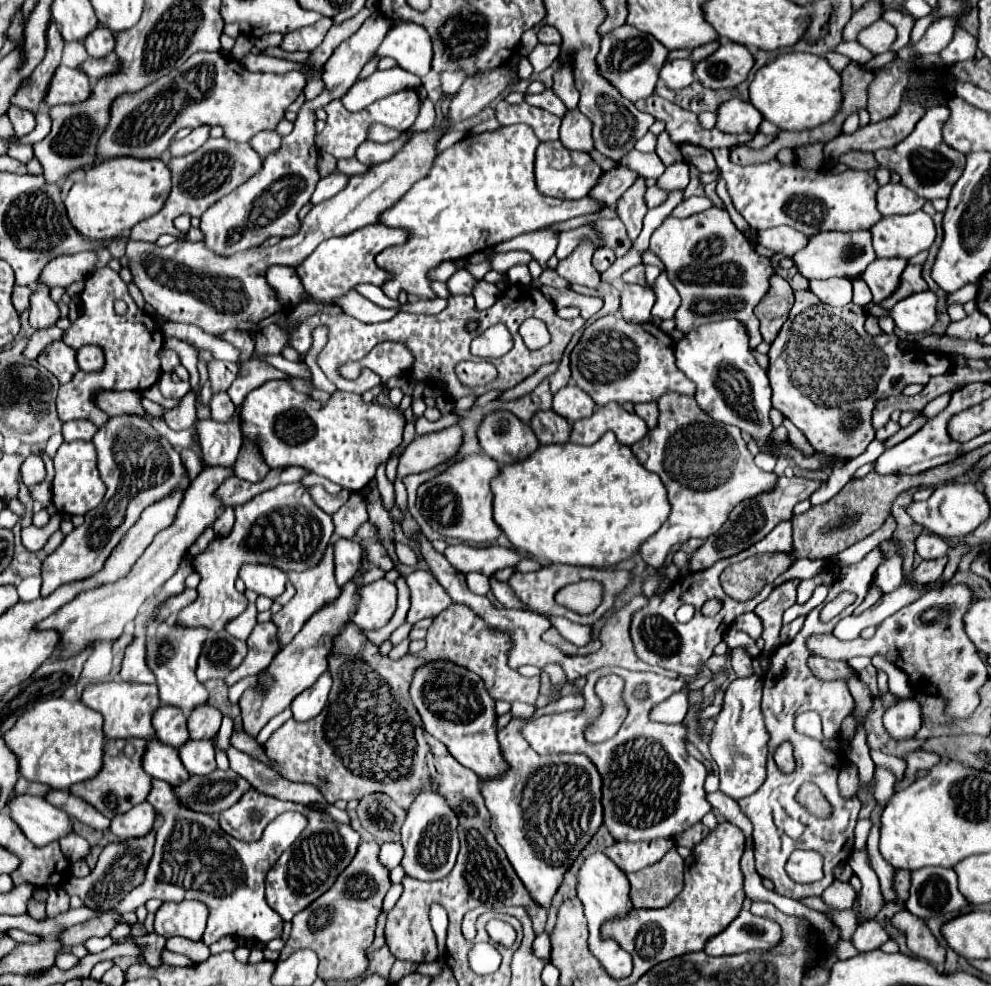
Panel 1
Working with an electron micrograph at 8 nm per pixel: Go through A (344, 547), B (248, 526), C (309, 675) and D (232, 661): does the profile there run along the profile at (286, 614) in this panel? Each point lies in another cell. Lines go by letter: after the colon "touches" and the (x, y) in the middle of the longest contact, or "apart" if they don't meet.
A: touches (334, 565)
B: touches (314, 565)
C: touches (309, 618)
D: apart

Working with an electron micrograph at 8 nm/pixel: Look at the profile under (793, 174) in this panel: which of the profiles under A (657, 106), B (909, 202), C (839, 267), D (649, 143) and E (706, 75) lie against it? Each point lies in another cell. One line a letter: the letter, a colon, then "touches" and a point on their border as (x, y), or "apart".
A: touches (720, 147)
B: touches (876, 203)
C: touches (839, 230)
D: apart
E: apart

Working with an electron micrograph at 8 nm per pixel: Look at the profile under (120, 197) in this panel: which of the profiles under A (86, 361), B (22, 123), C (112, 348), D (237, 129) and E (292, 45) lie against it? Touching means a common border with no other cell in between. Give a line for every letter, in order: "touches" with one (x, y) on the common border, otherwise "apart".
A: apart
B: apart
C: apart
D: touches (127, 155)
E: apart

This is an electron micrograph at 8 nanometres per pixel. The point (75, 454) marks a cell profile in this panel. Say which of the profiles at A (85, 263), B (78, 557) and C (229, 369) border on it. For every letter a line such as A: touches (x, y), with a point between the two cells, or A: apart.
A: apart
B: touches (100, 476)
C: apart

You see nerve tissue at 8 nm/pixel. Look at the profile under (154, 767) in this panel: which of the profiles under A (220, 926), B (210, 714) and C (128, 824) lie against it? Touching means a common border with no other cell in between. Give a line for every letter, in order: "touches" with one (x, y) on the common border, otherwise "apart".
A: touches (164, 781)
B: apart
C: apart

